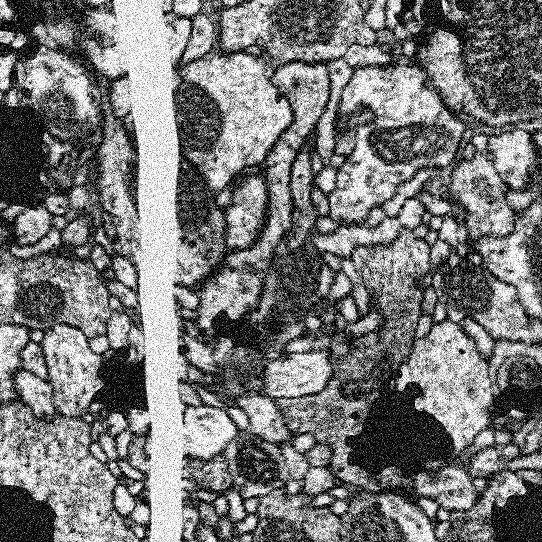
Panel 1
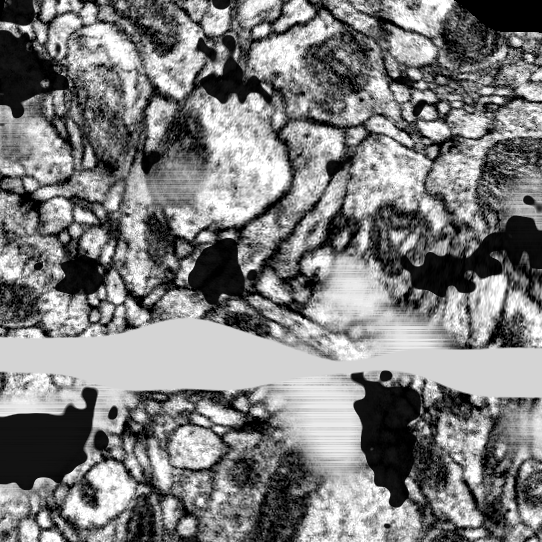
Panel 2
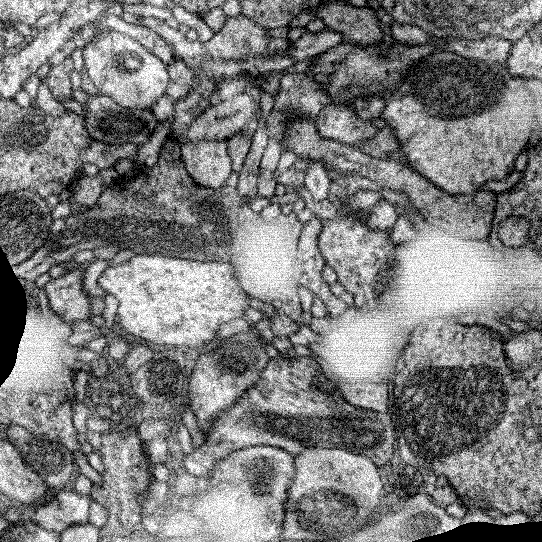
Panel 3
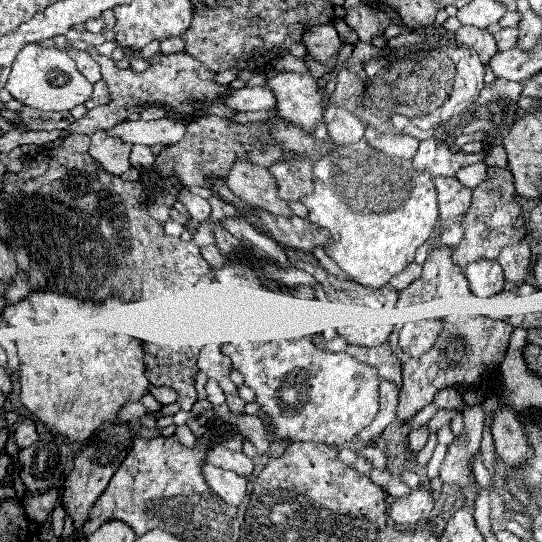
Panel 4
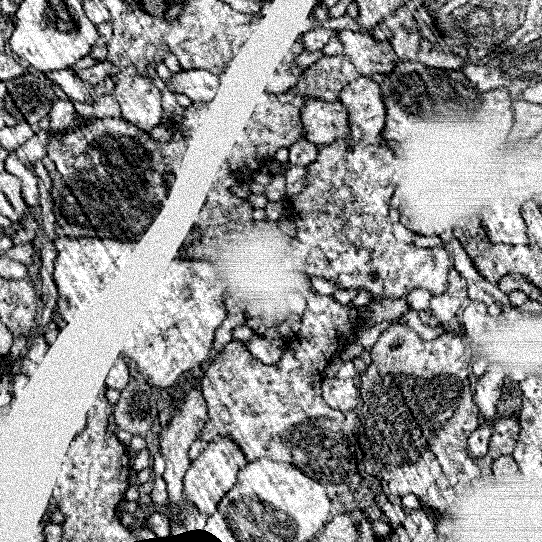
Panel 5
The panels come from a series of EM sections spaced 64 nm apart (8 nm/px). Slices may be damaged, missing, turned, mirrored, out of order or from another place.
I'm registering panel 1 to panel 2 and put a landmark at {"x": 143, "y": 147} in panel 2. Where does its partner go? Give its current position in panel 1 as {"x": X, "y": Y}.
{"x": 112, "y": 124}

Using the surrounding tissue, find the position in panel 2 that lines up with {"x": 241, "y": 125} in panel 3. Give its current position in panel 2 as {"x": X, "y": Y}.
{"x": 167, "y": 405}

